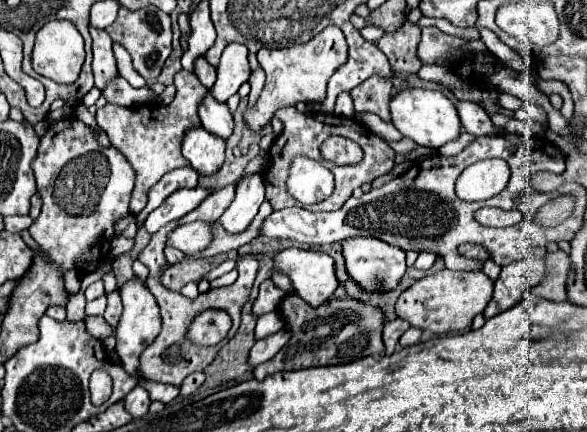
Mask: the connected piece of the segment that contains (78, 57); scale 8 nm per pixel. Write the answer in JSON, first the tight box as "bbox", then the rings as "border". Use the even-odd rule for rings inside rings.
{"bbox":[32,21,84,85],"border":[[[50,21],[38,31],[32,67],[42,77],[70,85],[84,63],[84,41],[70,21]]]}

